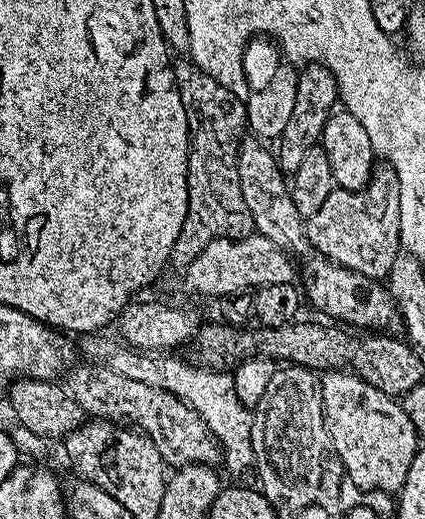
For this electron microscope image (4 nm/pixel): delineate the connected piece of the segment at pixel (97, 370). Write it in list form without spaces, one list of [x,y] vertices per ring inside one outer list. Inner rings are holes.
[[[90,363],[74,366],[66,376],[65,386],[70,395],[81,407],[86,416],[93,419],[131,424],[140,429],[155,443],[166,466],[183,465],[216,466],[222,460],[223,450],[214,439],[213,433],[205,425],[203,418],[168,392],[113,373],[107,367]],[[217,461],[217,462],[216,462]]]

